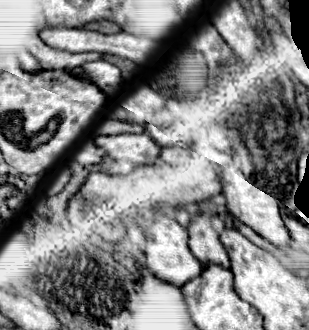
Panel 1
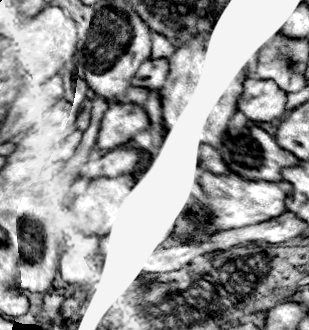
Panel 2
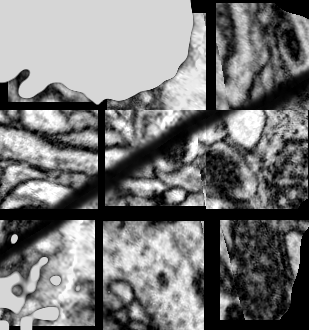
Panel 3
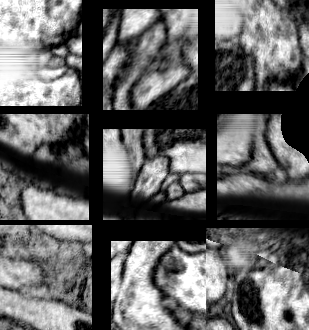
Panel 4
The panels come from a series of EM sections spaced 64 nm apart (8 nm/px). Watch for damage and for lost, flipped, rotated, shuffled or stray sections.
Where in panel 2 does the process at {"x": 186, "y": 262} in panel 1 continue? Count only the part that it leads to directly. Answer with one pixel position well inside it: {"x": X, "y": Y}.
{"x": 244, "y": 202}

